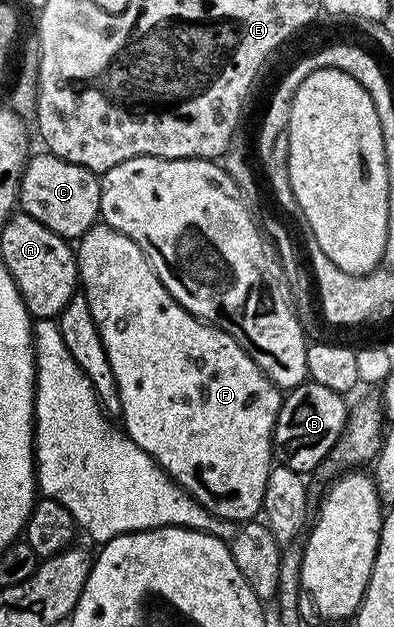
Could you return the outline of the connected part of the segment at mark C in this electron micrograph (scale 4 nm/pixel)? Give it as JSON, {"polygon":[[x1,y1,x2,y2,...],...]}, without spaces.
{"polygon":[[51,153,43,154,33,154,25,162,20,176,19,206,23,214,34,217,34,221,42,221,46,229,58,233,63,239,77,241,88,230,89,234,100,219,101,176]]}

